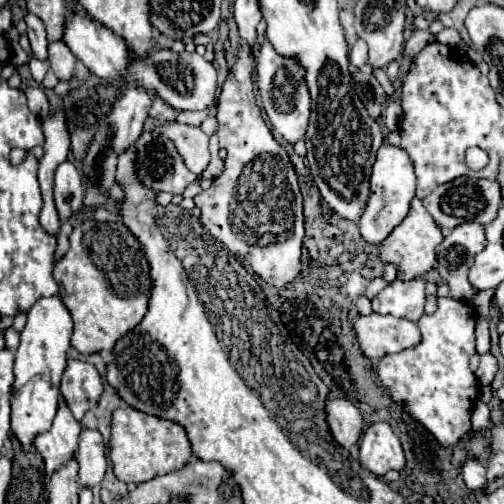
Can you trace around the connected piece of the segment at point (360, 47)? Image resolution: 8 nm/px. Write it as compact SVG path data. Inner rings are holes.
M356 40L352 52L350 52L350 62L360 68L360 70L366 70L368 68L368 46L364 40Z

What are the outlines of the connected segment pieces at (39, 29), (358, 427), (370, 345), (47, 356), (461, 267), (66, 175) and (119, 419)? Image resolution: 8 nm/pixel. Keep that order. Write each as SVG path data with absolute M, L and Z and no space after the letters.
M26 14L26 24L28 24L32 56L36 60L48 60L48 40L46 40L46 30L44 30L42 20L34 14Z
M334 398L326 402L326 422L332 438L344 446L346 450L356 450L360 432L362 432L362 416L358 408L344 400L344 398Z
M390 314L360 316L354 324L354 330L364 356L370 360L380 360L388 354L414 348L422 342L422 334L416 322Z
M60 296L40 298L28 312L28 322L20 332L20 346L16 350L14 364L14 390L12 390L12 434L22 442L24 450L32 448L32 440L38 432L46 432L52 426L58 396L60 378L66 368L66 352L70 348L72 318L62 304Z
M464 222L456 226L438 246L438 272L450 288L450 298L470 300L474 288L468 282L468 270L474 256L486 248L486 232L478 222Z
M70 160L58 164L54 174L54 200L62 222L80 210L82 198L84 190L76 166Z
M120 406L112 414L112 438L110 438L110 458L114 462L114 474L118 480L132 484L148 482L156 476L182 470L192 456L192 444L188 440L186 428L178 422L170 422L132 406Z

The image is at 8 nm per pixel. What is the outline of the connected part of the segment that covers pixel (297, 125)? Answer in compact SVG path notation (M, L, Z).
M262 42L260 54L256 58L256 84L274 132L282 136L288 144L296 144L304 140L308 116L310 116L310 94L302 78L302 68L294 60L276 54L270 42Z

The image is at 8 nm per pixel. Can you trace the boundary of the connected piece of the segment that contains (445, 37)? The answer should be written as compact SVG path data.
M444 28L440 34L436 34L436 40L440 44L448 44L448 46L456 46L460 42L460 34L454 28Z

